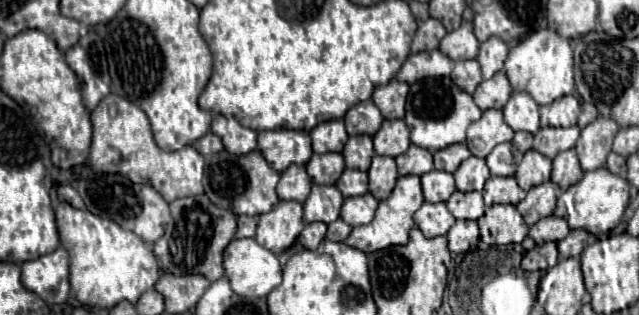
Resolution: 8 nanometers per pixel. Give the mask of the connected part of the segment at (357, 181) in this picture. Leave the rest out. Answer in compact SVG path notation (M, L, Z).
M346 168L336 182L336 188L342 192L344 198L366 194L368 192L368 174L360 172L360 170Z

